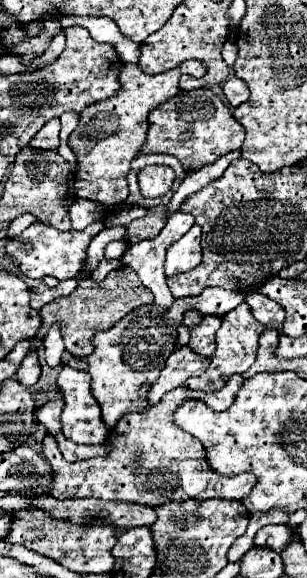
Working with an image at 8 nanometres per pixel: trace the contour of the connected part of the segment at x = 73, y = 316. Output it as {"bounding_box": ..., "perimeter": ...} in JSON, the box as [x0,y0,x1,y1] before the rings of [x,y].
{"bounding_box":[38,266,154,356],"perimeter":[[[120,266],[116,270],[112,270],[106,280],[102,282],[94,282],[92,278],[84,278],[78,282],[76,290],[68,296],[60,296],[52,302],[48,302],[46,306],[40,308],[40,316],[42,316],[42,328],[38,330],[40,336],[46,334],[46,330],[50,328],[52,322],[60,324],[60,332],[64,336],[64,344],[66,350],[72,352],[74,356],[88,356],[92,352],[92,332],[96,330],[108,330],[112,328],[112,324],[116,324],[116,320],[124,318],[130,310],[142,306],[142,304],[150,304],[154,300],[152,292],[148,292],[148,288],[144,288],[144,284],[140,284],[140,278],[136,276],[136,272],[132,272],[128,266]]]}

